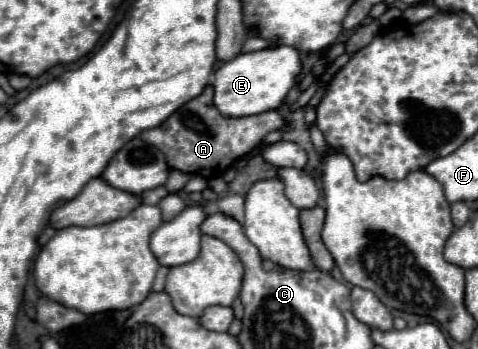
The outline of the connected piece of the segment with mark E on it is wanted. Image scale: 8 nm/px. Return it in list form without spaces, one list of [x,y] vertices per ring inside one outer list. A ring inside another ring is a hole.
[[[278,45],[272,49],[240,53],[232,61],[226,61],[216,71],[214,105],[226,117],[246,117],[278,109],[284,103],[288,91],[296,85],[300,73],[302,73],[302,53],[296,47]]]

